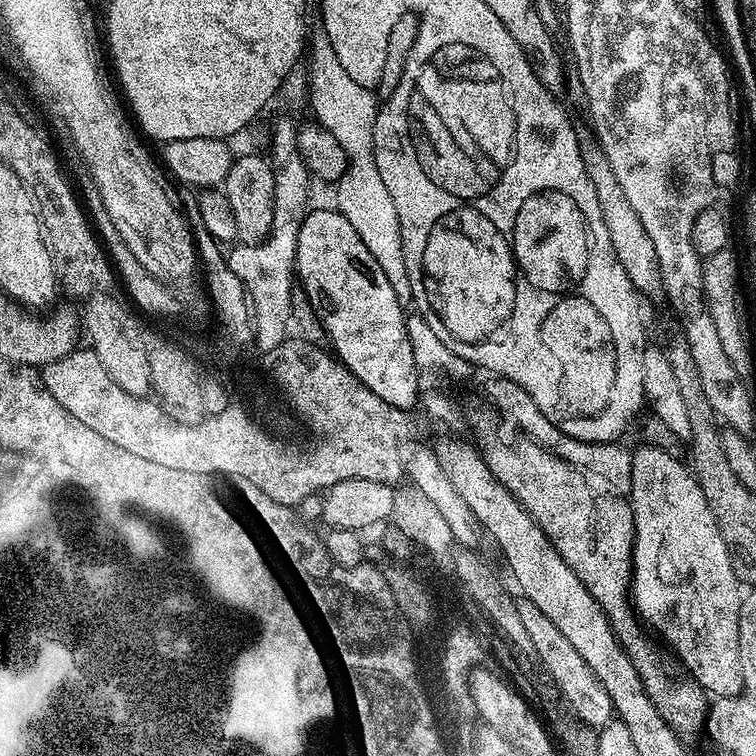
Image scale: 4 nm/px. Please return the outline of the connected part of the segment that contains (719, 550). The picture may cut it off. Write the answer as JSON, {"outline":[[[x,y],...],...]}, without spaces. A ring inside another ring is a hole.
{"outline":[[[653,446],[643,447],[632,452],[630,489],[636,527],[636,541],[632,547],[630,599],[636,615],[649,629],[652,627],[661,636],[659,639],[671,649],[675,659],[686,669],[687,675],[697,680],[705,692],[716,698],[739,696],[744,692],[740,657],[742,585],[734,574],[728,543],[720,533],[710,503],[691,467],[685,461],[683,464],[676,457],[678,455],[671,451]]]}

